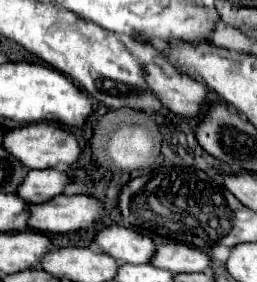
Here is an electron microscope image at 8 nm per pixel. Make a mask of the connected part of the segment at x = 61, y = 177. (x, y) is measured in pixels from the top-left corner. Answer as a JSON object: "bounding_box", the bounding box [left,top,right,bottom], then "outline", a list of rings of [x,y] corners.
{"bounding_box":[16,170,70,204],"outline":[[[28,170],[28,176],[24,178],[24,184],[20,184],[20,190],[16,194],[22,200],[28,200],[28,204],[42,204],[58,194],[62,194],[64,186],[70,182],[70,178],[60,170]]]}

